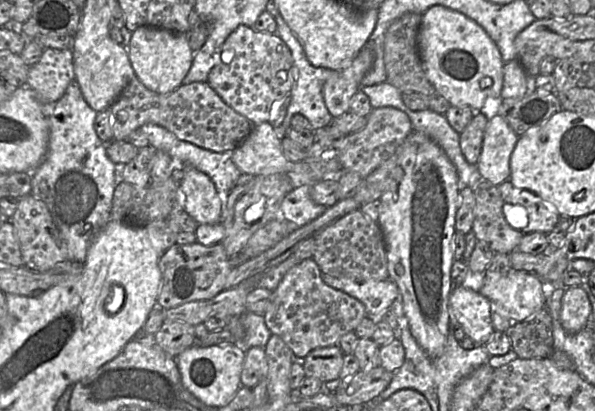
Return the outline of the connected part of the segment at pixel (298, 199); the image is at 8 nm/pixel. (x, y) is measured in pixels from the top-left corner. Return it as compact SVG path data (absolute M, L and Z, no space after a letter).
M311 185L293 187L284 197L280 206L280 215L297 227L306 225L322 215L326 208L315 203L310 196Z

